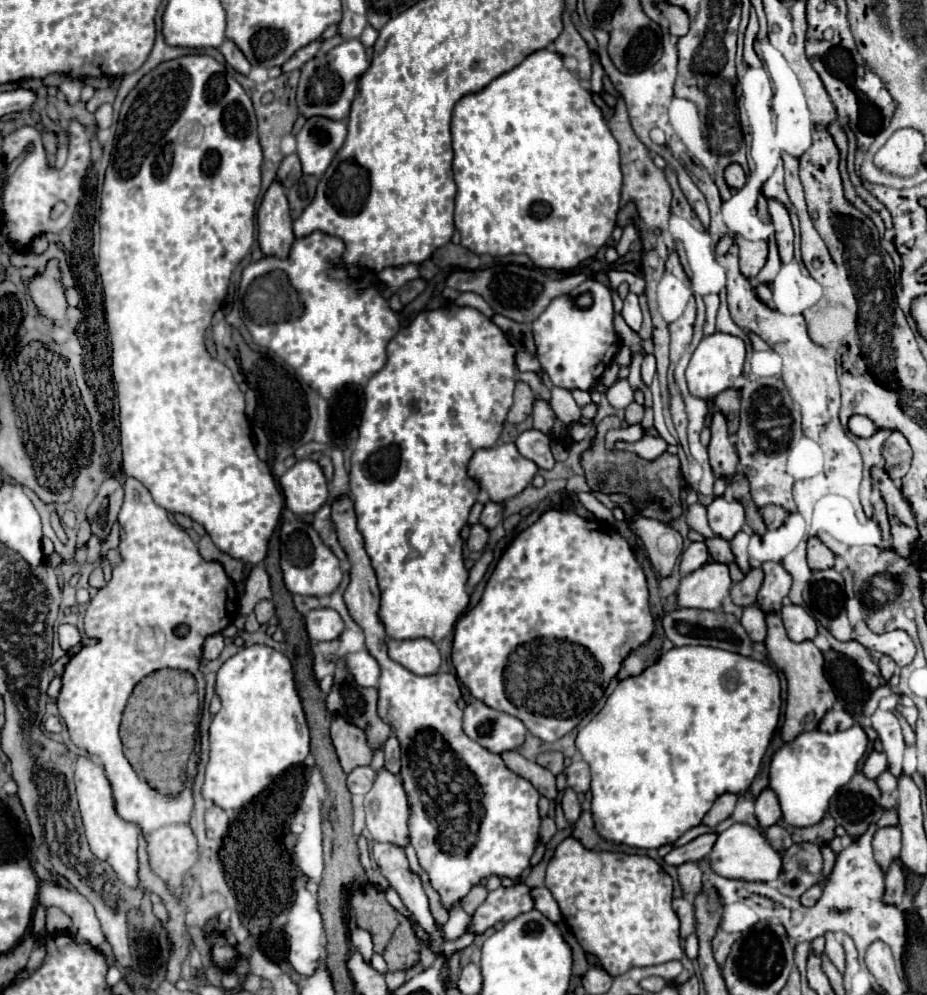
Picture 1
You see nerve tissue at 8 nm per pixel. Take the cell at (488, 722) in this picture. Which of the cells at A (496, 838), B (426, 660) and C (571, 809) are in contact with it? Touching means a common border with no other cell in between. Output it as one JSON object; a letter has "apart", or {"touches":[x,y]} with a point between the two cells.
{"A":{"touches":[473,739]},"B":"apart","C":"apart"}

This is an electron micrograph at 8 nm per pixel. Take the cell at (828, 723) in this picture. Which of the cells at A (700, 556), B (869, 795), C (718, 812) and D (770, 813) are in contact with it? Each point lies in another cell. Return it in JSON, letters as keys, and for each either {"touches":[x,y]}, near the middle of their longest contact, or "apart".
{"A":"apart","B":"apart","C":"apart","D":"apart"}

